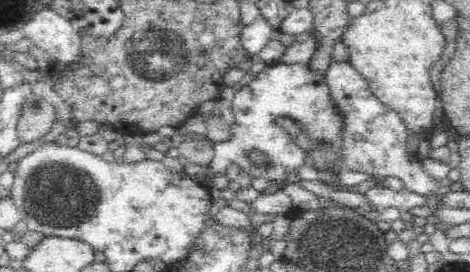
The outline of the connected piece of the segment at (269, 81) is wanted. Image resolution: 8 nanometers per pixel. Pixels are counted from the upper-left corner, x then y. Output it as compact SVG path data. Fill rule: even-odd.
M280 63L266 64L265 68L256 74L255 78L245 84L241 89L237 90L232 100L233 124L230 125L231 138L223 142L214 143L214 157L209 163L207 174L201 180L200 184L203 188L209 189L209 182L219 176L219 174L226 174L229 166L237 166L239 170L244 170L250 174L252 178L263 178L269 182L286 182L291 174L297 174L297 170L301 166L308 164L313 166L313 157L309 149L303 149L296 144L293 144L284 130L275 124L278 118L289 119L297 126L300 126L302 132L306 137L313 142L313 145L328 146L337 156L337 160L341 160L344 153L343 146L343 133L345 130L345 115L339 105L333 99L331 91L329 91L329 84L325 74L317 73L314 71L309 63ZM250 148L257 148L269 155L269 160L273 161L273 166L269 170L258 168L246 157L246 150Z

